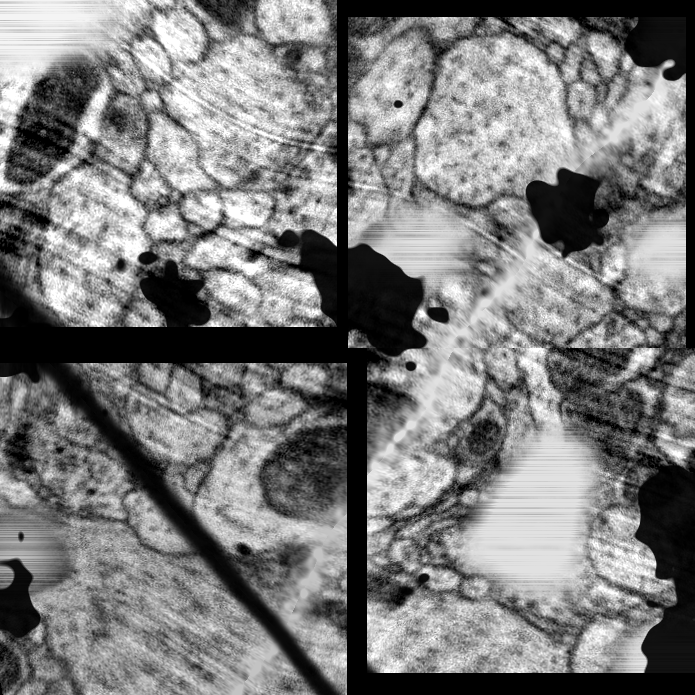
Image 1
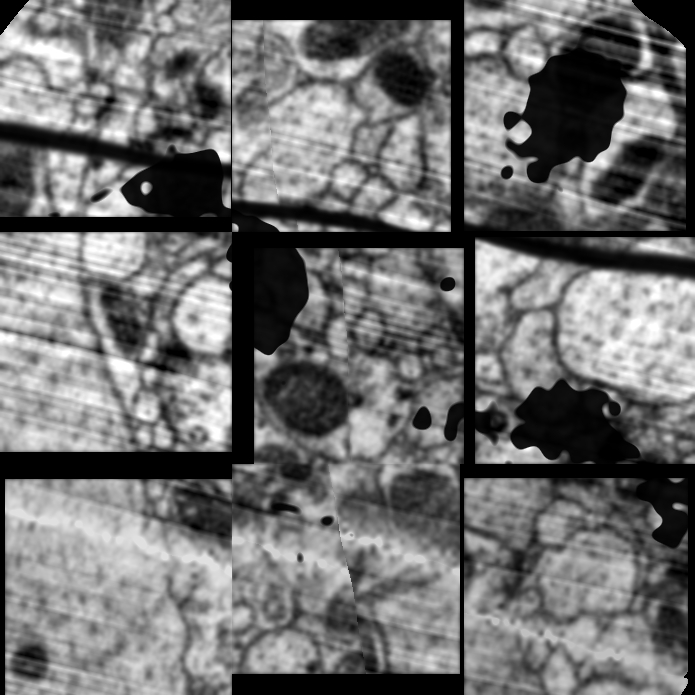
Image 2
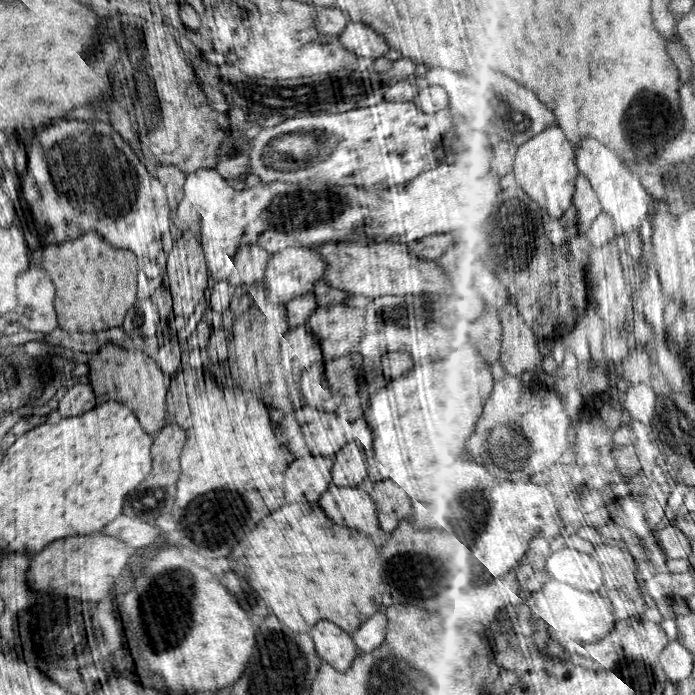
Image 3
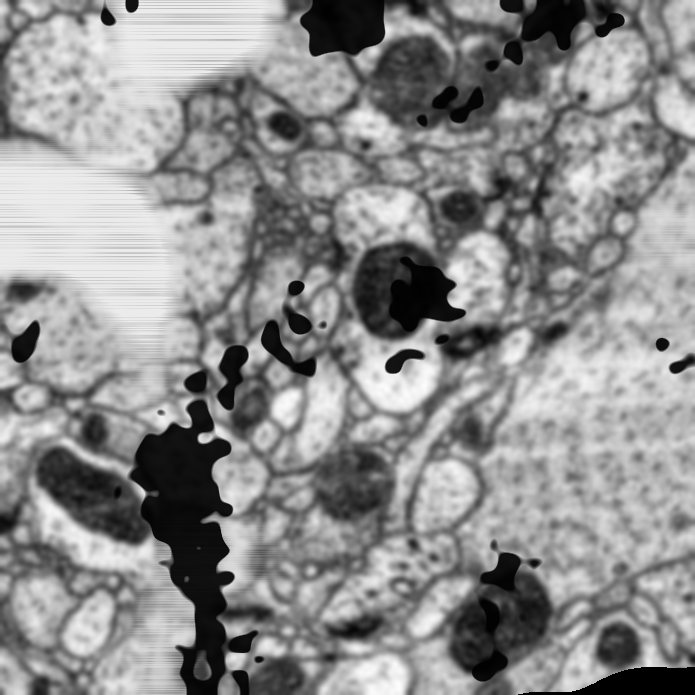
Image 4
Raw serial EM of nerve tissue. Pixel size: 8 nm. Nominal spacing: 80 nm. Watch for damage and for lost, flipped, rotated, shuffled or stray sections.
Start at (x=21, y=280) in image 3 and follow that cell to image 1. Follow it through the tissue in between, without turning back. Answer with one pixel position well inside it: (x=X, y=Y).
(x=614, y=259)

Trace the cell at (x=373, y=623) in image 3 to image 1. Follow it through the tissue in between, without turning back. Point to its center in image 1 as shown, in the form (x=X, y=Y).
(x=151, y=60)

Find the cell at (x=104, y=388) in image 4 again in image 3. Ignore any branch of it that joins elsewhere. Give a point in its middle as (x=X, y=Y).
(x=350, y=507)

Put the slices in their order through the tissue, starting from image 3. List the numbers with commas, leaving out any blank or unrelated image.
3, 2, 4, 1

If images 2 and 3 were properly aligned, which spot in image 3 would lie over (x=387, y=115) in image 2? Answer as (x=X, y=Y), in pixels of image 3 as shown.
(x=395, y=537)

